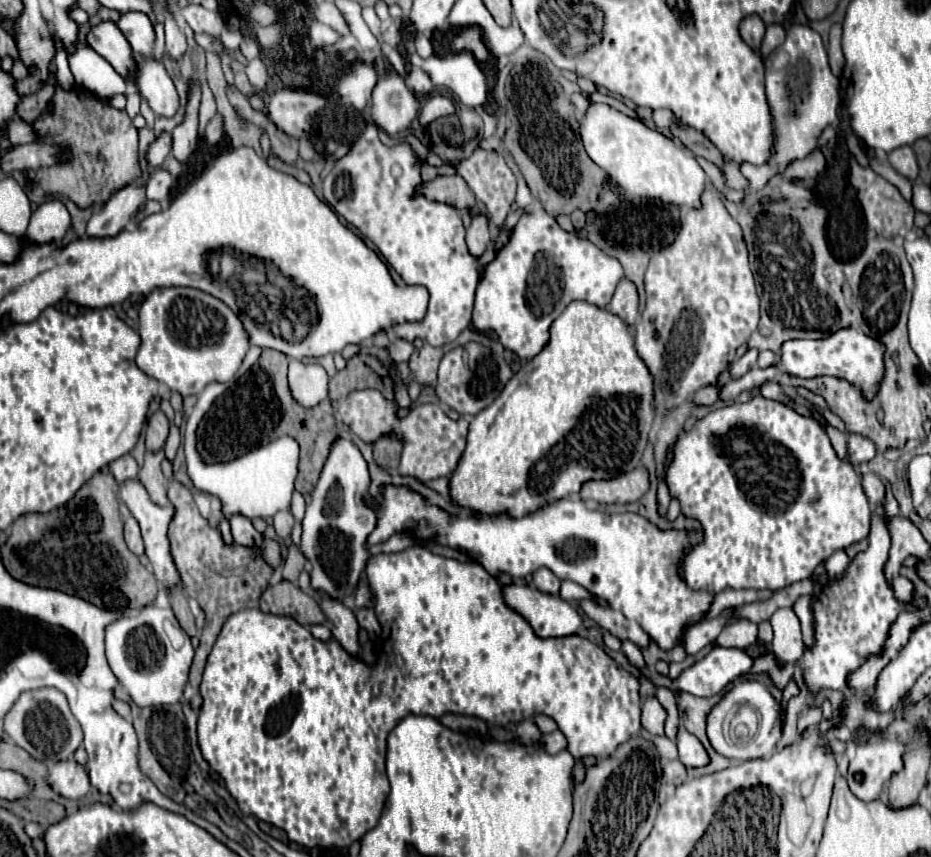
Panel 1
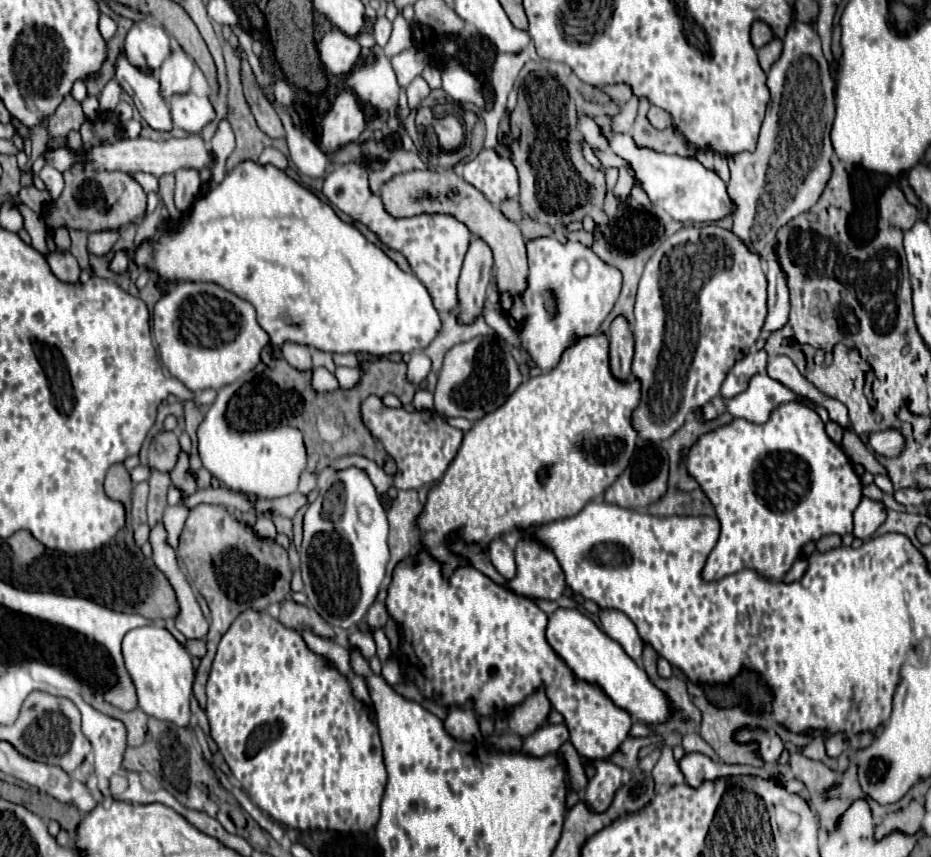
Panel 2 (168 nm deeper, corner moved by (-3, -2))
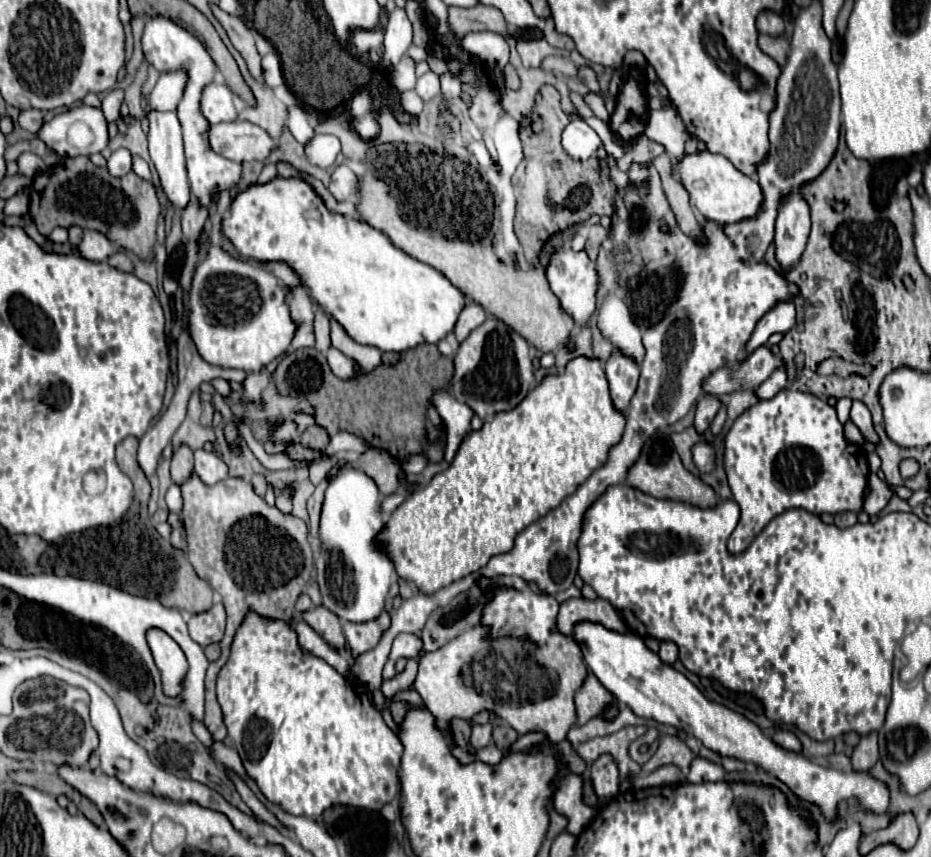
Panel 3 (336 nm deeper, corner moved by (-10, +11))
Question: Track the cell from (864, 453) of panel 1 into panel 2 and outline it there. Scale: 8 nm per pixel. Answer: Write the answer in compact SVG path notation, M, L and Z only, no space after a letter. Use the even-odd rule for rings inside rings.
M878 431L870 435L868 445L876 455L896 457L904 447L904 437L898 431Z

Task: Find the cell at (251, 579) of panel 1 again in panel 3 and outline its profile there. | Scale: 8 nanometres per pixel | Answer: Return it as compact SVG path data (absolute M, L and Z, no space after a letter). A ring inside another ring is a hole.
M193 474L181 486L181 492L183 492L183 500L185 500L183 510L181 510L181 520L187 530L189 562L213 590L221 592L223 604L227 610L227 630L225 630L225 638L219 644L221 658L217 662L209 664L207 678L205 678L205 720L217 720L217 718L223 720L221 706L215 698L215 680L217 680L219 670L225 666L225 662L229 658L233 636L249 612L255 612L263 618L291 622L295 602L301 596L301 592L305 590L305 586L309 584L311 570L313 570L313 552L311 552L311 544L307 540L309 530L301 518L297 518L293 514L283 514L281 510L277 510L277 506L269 506L265 502L265 498L255 494L251 484L245 482L243 478L227 478L227 480L217 482L215 486L205 486L197 478L197 474Z

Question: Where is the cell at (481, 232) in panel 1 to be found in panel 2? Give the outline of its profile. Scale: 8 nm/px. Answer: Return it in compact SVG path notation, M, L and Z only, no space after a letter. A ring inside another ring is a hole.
M472 237L458 279L458 299L460 299L458 317L462 323L474 321L482 313L486 301L486 287L490 283L490 271L492 271L492 249L482 239Z

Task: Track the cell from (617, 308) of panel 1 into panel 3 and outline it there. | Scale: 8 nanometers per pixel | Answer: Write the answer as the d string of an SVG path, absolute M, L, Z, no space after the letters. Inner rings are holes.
M613 352L611 358L605 362L605 374L607 374L615 410L625 412L635 394L635 386L639 380L639 366L631 358L625 358L619 352Z

